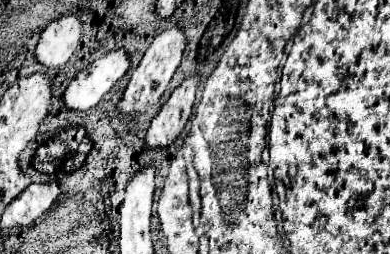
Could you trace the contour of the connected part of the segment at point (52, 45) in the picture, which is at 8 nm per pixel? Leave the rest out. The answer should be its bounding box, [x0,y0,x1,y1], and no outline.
[35,17,83,69]

